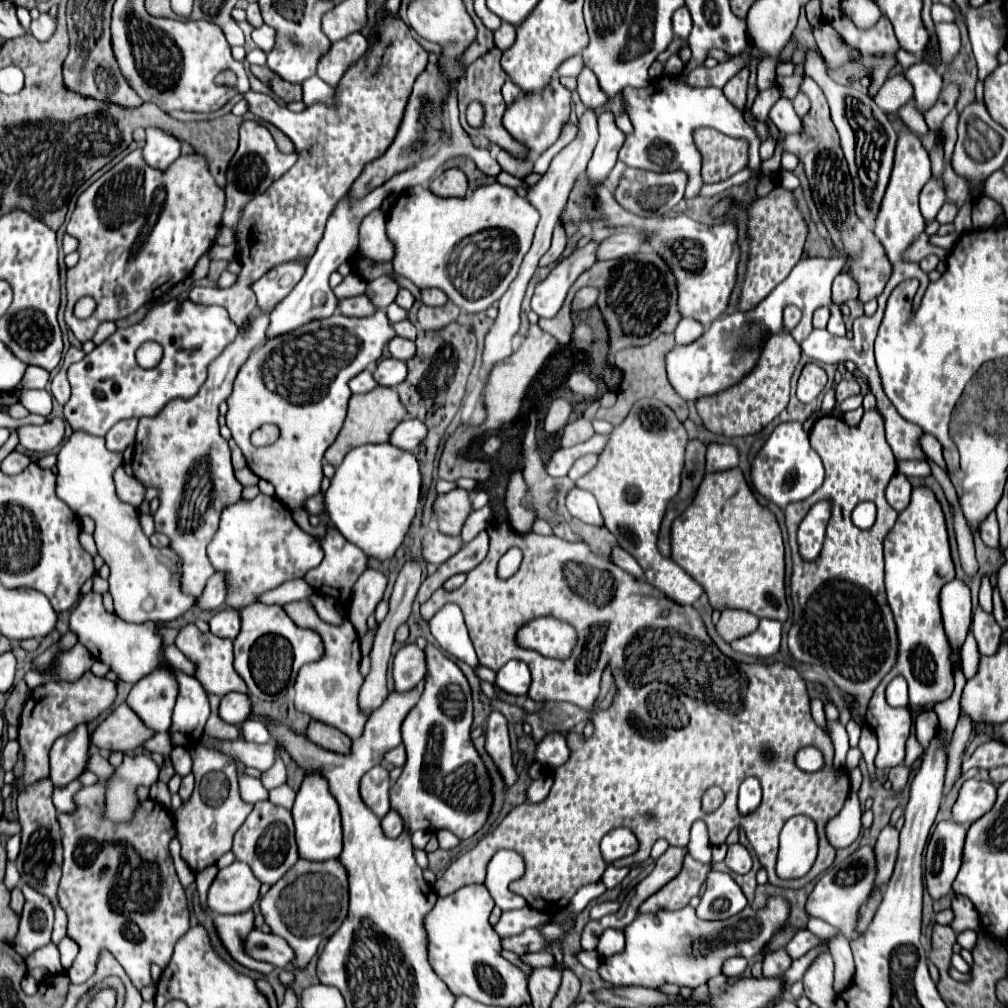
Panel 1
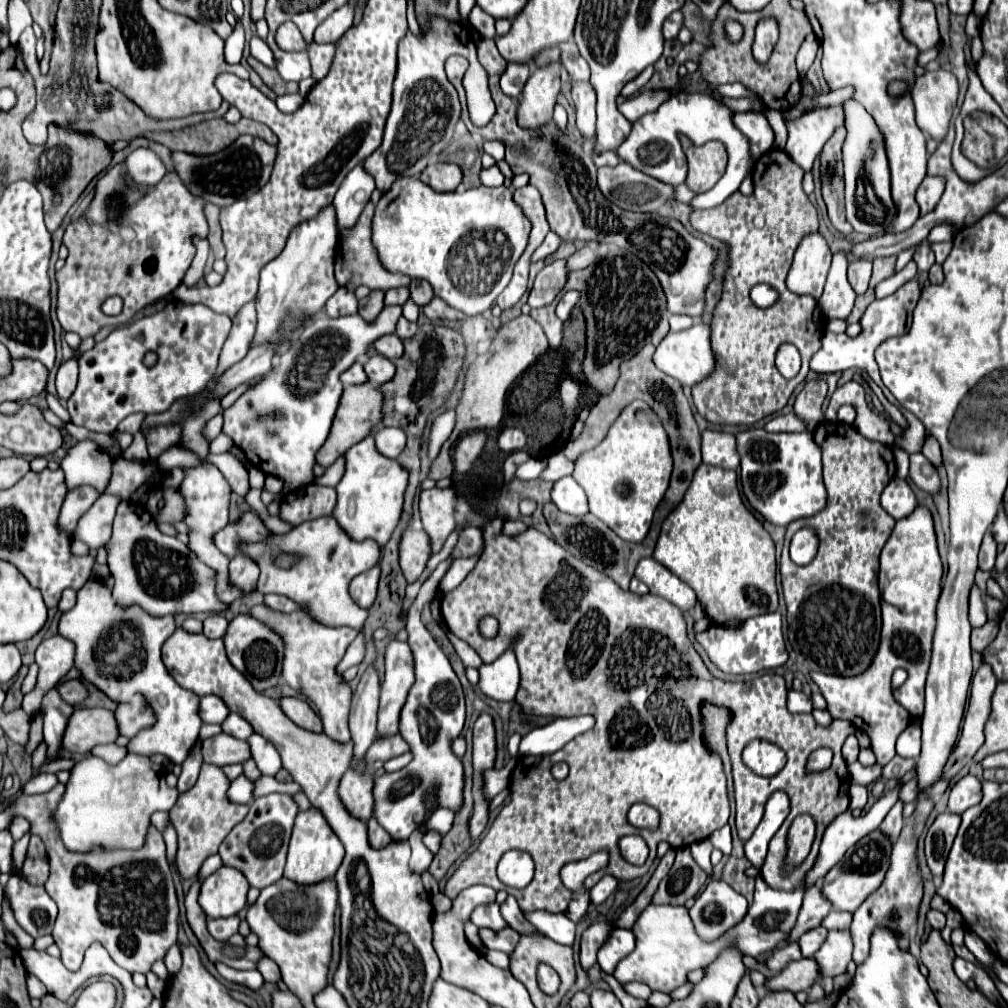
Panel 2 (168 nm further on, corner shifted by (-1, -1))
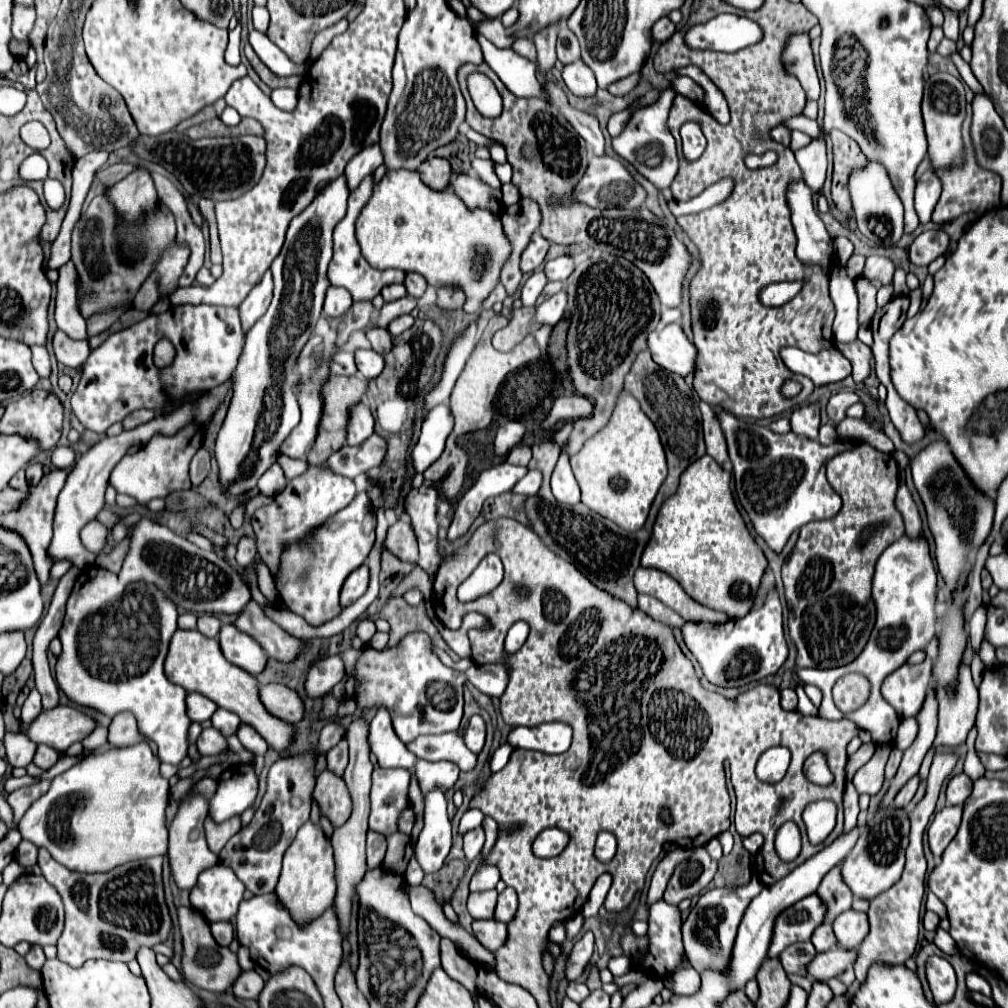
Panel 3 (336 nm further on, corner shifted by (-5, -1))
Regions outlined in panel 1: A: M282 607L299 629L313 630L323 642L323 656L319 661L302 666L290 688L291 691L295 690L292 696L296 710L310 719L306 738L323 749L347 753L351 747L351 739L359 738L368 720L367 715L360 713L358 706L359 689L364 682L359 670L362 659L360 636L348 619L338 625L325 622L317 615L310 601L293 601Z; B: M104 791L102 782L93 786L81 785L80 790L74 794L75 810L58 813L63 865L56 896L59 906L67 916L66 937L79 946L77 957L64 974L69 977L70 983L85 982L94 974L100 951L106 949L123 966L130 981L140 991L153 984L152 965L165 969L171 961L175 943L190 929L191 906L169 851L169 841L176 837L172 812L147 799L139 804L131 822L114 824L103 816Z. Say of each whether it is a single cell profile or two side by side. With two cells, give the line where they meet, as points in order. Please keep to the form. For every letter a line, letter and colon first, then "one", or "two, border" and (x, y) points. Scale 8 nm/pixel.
A: two, border (310, 719), (317, 719), (328, 723), (342, 731), (350, 739)
B: one

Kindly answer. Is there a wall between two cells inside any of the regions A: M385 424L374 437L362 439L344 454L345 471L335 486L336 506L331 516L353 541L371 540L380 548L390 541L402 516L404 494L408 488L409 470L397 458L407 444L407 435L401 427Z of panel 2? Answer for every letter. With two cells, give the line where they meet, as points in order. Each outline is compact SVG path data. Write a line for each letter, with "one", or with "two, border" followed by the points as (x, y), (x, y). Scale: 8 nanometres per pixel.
A: two, border (374, 437), (375, 446), (387, 457), (396, 459)

